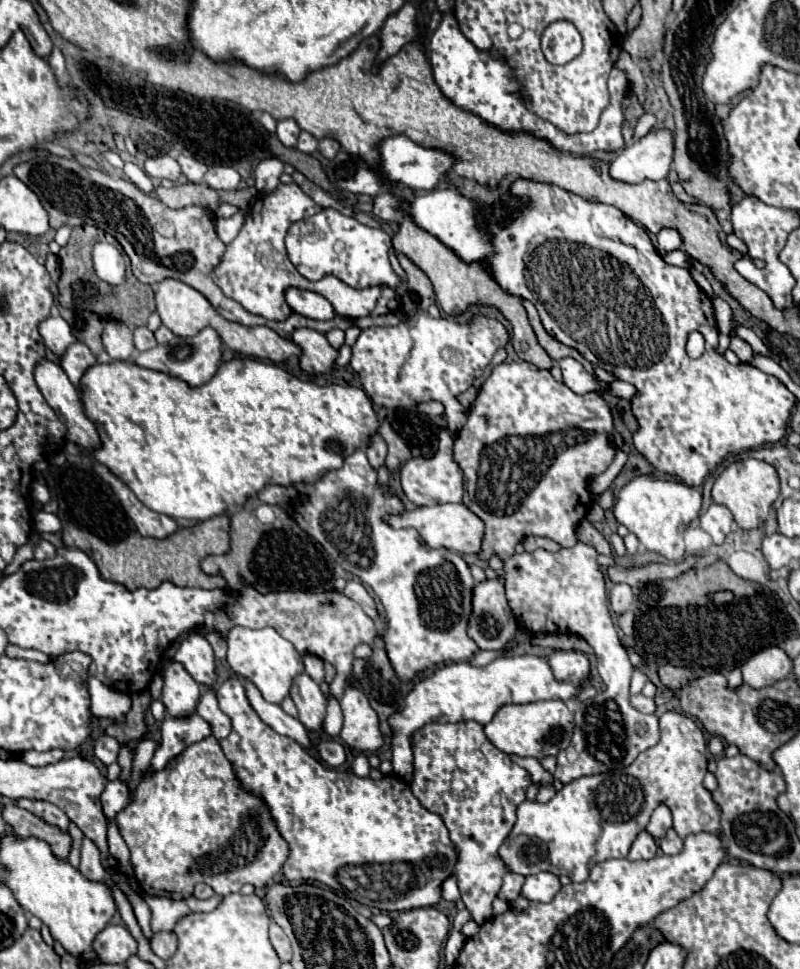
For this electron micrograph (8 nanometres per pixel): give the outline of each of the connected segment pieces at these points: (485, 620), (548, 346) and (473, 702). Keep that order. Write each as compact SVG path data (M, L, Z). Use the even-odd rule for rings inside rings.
M484 581L474 587L472 617L468 633L480 649L502 649L518 629L518 621L510 611L504 585L500 581Z
M522 301L522 305L524 305L524 309L526 309L526 315L528 315L528 319L530 319L530 325L532 325L534 333L536 333L538 343L542 345L542 349L544 349L552 359L558 361L558 359L564 359L564 357L574 357L578 363L582 363L582 367L584 367L588 373L594 373L594 371L592 371L592 363L586 361L576 349L558 343L554 337L550 337L550 335L546 333L546 329L544 329L542 323L540 323L540 317L538 317L538 313L536 313L536 307L534 307L530 301Z
M516 655L516 657L500 657L486 667L472 667L470 663L452 663L444 665L430 677L422 679L414 689L404 697L402 711L390 717L392 735L392 767L394 773L410 783L412 779L412 755L410 755L410 735L424 727L426 723L458 723L462 719L472 719L482 725L490 723L496 711L506 703L536 703L546 699L574 699L580 691L580 685L570 681L554 679L550 665L544 657L536 655Z

